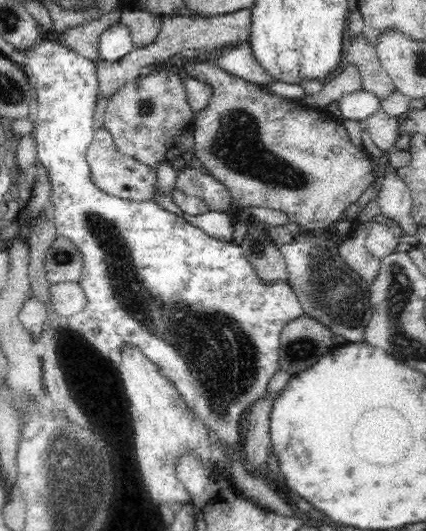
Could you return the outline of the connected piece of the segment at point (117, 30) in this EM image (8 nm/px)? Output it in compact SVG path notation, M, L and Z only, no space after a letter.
M117 22L101 34L99 41L99 54L105 62L119 61L127 55L132 47L131 31L127 25Z

